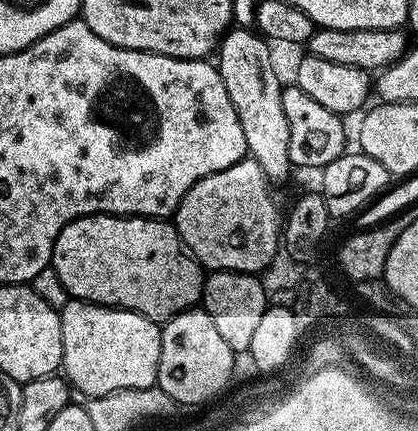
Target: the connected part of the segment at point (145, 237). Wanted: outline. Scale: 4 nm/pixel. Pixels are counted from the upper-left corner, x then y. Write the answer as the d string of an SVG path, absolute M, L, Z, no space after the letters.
M78 217L57 235L51 265L72 298L89 301L93 305L132 309L152 319L166 319L192 308L200 300L205 280L199 262L179 238L179 230L170 220L153 217Z

